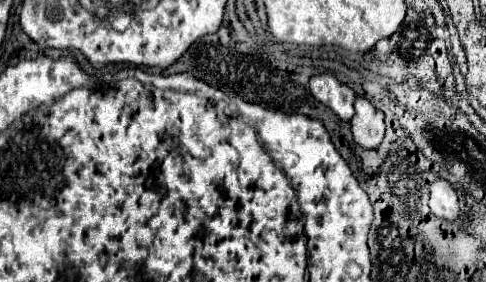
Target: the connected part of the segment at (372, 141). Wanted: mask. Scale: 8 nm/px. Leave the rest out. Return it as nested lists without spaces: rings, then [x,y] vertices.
[[[356,97],[354,117],[350,121],[354,141],[364,149],[374,149],[384,139],[384,113],[378,111],[368,99]]]

